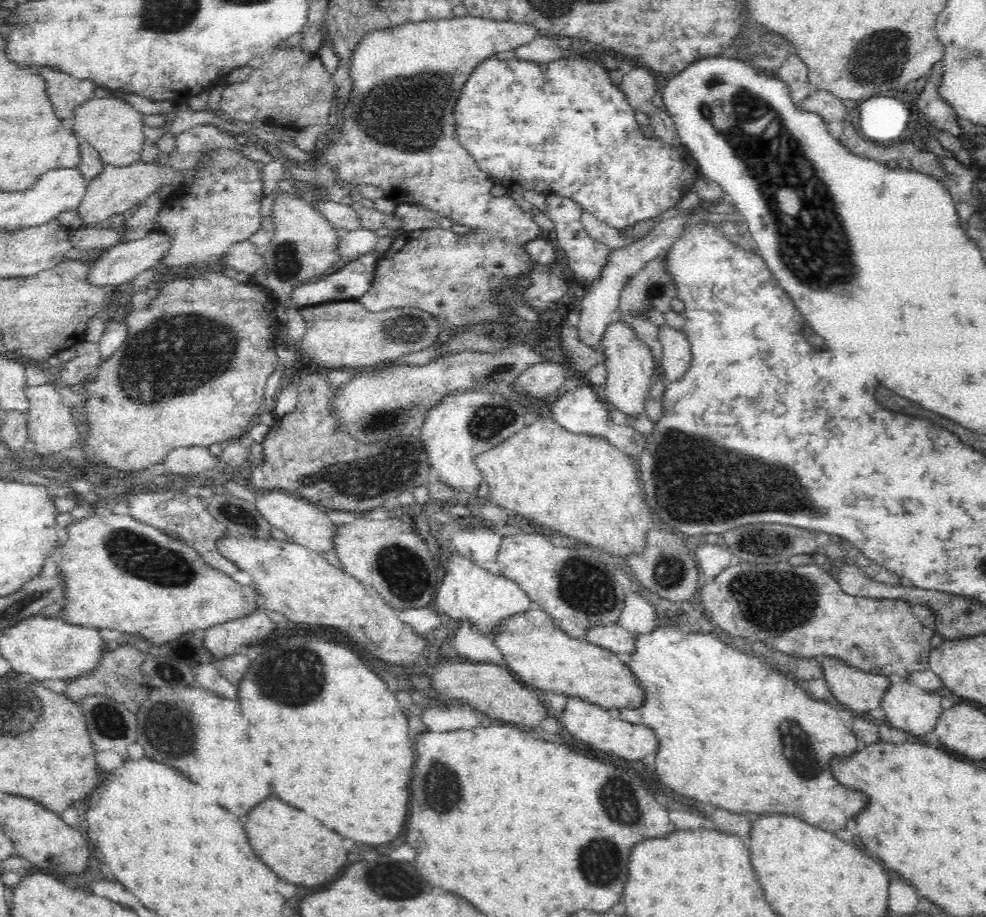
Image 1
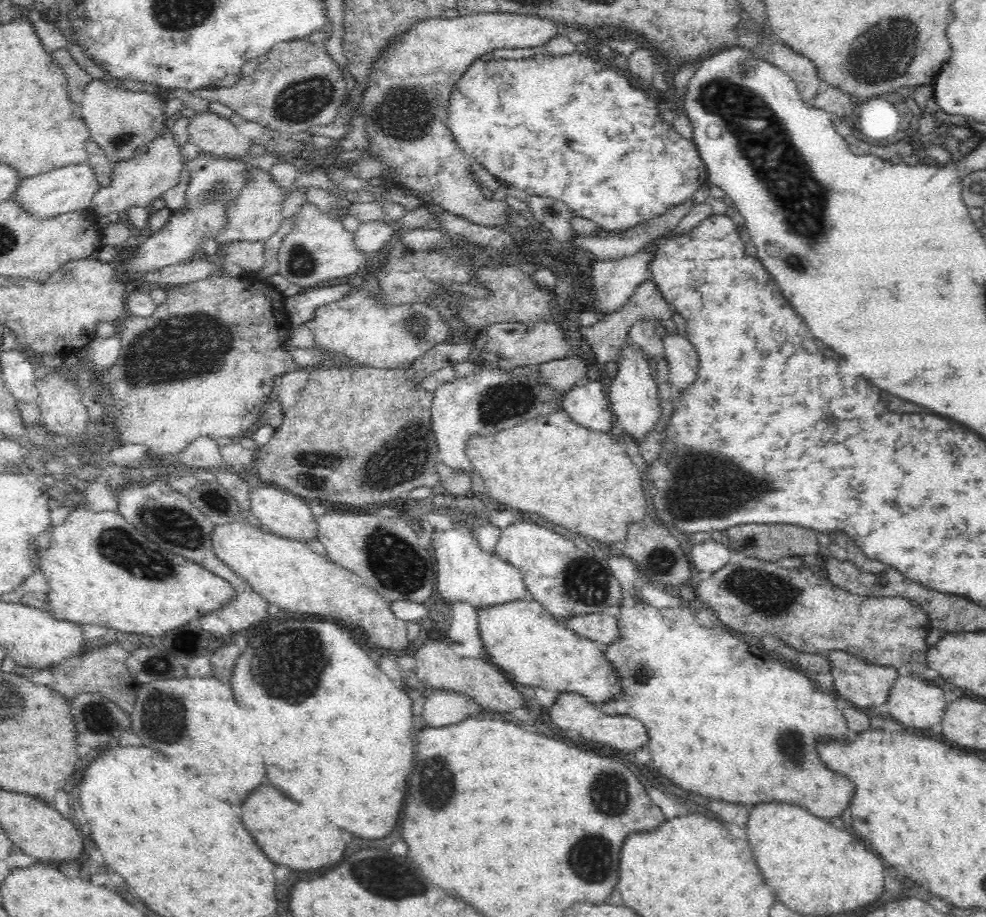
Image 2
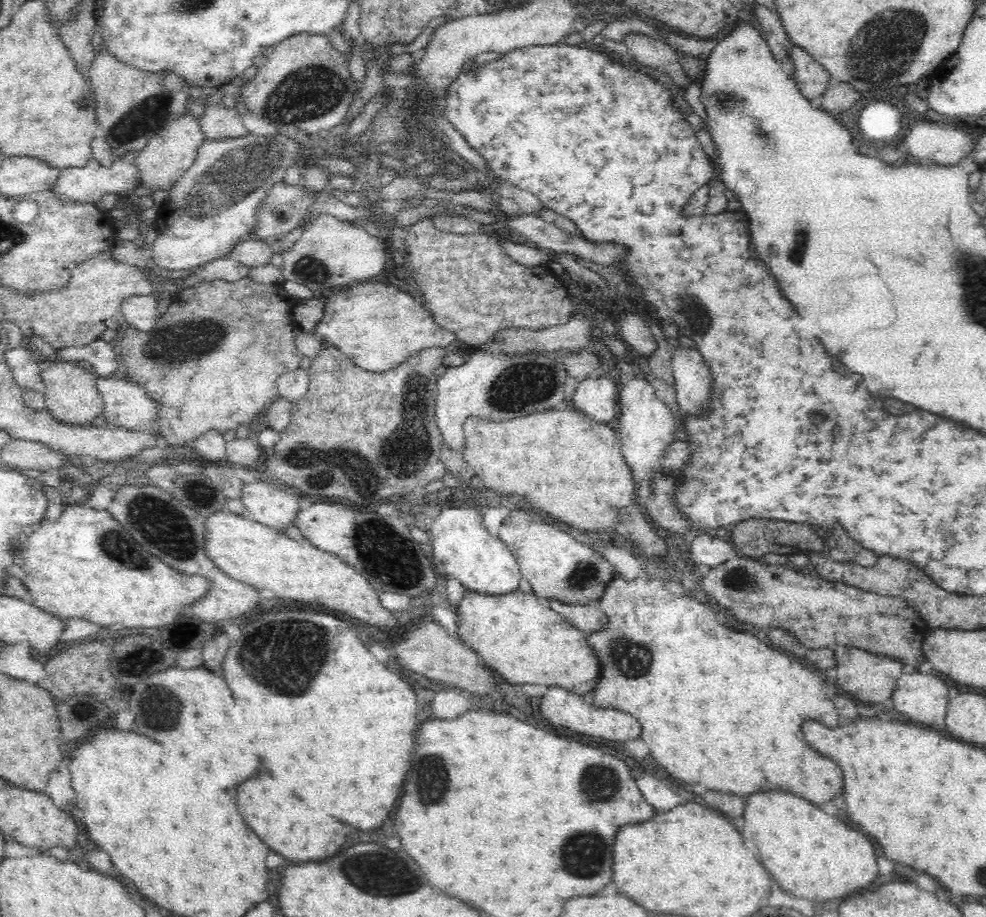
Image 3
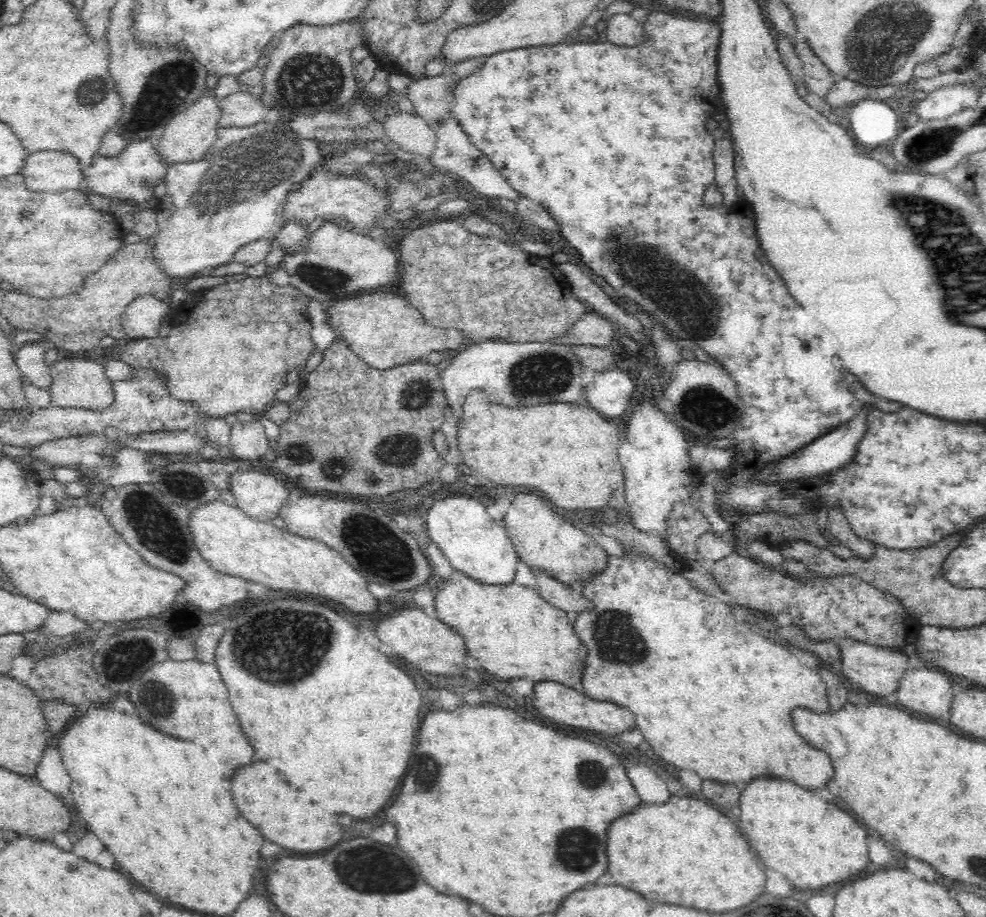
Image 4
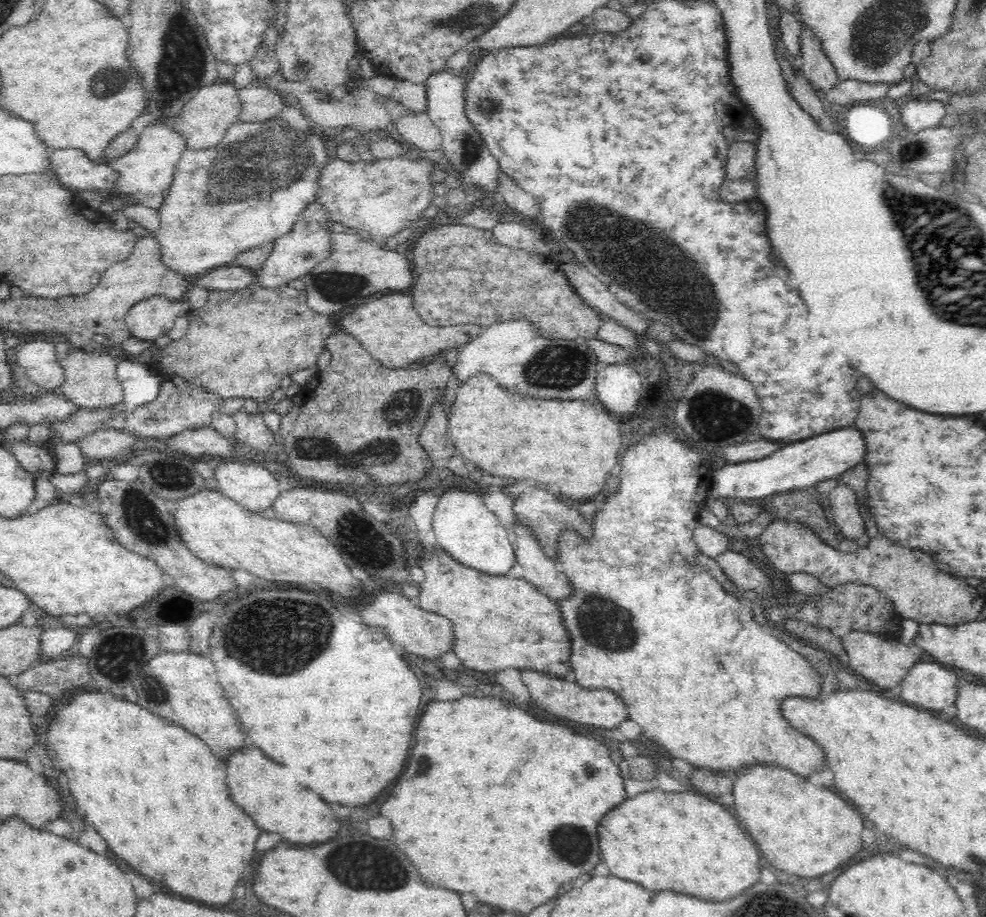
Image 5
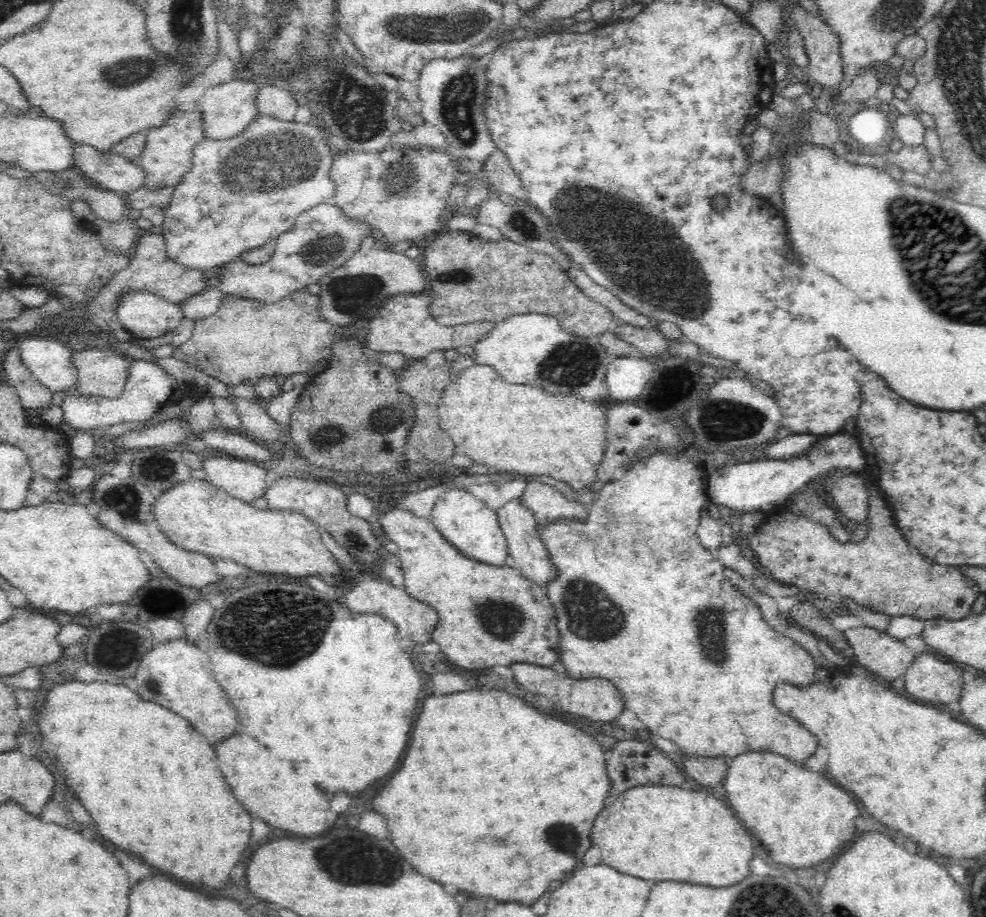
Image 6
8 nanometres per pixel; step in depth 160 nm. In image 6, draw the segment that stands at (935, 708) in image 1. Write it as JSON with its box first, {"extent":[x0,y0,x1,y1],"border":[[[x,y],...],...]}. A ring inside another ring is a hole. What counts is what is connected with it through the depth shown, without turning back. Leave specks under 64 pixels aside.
{"extent":[903,653,962,704],"border":[[[928,653],[916,655],[903,674],[906,692],[924,704],[958,702],[962,692],[962,670]]]}

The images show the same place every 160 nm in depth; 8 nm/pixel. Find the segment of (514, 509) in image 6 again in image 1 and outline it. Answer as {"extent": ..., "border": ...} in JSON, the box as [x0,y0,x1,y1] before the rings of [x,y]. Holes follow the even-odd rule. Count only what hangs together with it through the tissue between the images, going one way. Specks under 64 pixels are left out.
{"extent":[585,621,635,658],"border":[[[619,621],[610,625],[595,626],[586,631],[585,640],[625,658],[635,649],[635,637],[620,626]]]}

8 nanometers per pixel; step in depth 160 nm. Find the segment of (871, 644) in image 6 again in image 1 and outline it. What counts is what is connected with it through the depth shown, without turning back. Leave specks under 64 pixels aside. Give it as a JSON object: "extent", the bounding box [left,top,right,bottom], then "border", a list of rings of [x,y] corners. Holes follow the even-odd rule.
{"extent":[821,656,890,711],"border":[[[822,656],[821,665],[832,696],[850,711],[878,708],[890,688],[889,677],[848,666],[840,659]]]}

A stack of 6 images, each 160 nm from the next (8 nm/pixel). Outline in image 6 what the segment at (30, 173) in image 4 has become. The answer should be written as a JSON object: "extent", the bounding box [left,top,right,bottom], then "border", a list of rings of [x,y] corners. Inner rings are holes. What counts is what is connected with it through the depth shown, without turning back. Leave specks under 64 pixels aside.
{"extent":[74,145,146,192],"border":[[[76,145],[74,167],[90,177],[98,187],[116,192],[134,192],[144,186],[146,171],[135,161],[116,152],[100,152],[90,145]]]}

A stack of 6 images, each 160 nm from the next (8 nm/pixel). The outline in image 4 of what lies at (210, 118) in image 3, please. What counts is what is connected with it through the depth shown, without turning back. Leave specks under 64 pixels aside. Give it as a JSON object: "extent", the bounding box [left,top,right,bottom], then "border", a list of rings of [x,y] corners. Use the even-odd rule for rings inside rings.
{"extent":[218,89,271,128],"border":[[[246,89],[239,90],[220,100],[220,109],[222,109],[222,114],[218,118],[218,128],[243,127],[261,123],[271,110],[268,105],[264,105],[261,97],[256,98]]]}

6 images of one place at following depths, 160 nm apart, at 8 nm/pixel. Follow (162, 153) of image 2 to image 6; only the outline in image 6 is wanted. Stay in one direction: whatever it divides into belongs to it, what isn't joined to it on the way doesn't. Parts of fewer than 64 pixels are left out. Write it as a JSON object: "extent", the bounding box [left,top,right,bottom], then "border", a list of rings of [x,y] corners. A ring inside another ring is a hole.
{"extent":[196,71,261,140],"border":[[[244,71],[233,81],[206,88],[196,103],[200,113],[202,113],[204,138],[226,140],[244,132],[250,126],[250,122],[259,115],[258,109],[256,109],[256,92],[260,86],[261,80],[255,73]]]}

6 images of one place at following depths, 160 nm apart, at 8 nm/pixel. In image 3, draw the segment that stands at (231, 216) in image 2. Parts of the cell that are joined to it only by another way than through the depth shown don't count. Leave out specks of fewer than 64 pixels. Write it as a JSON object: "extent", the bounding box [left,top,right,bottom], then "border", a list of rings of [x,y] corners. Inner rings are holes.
{"extent":[250,184,320,241],"border":[[[274,184],[257,211],[258,225],[250,238],[271,241],[298,229],[316,202],[320,191],[310,191],[304,185]]]}

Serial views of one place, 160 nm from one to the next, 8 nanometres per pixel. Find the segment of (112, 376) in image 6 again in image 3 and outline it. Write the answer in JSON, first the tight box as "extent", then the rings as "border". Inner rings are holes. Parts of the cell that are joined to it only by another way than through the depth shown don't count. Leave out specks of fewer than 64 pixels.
{"extent":[41,360,104,425],"border":[[[56,360],[50,362],[49,367],[41,371],[42,380],[46,385],[46,409],[45,412],[50,412],[54,415],[57,421],[73,425],[87,425],[100,416],[103,412],[104,399],[100,395],[100,391],[96,389],[96,376],[87,372],[86,369],[75,362]]]}

